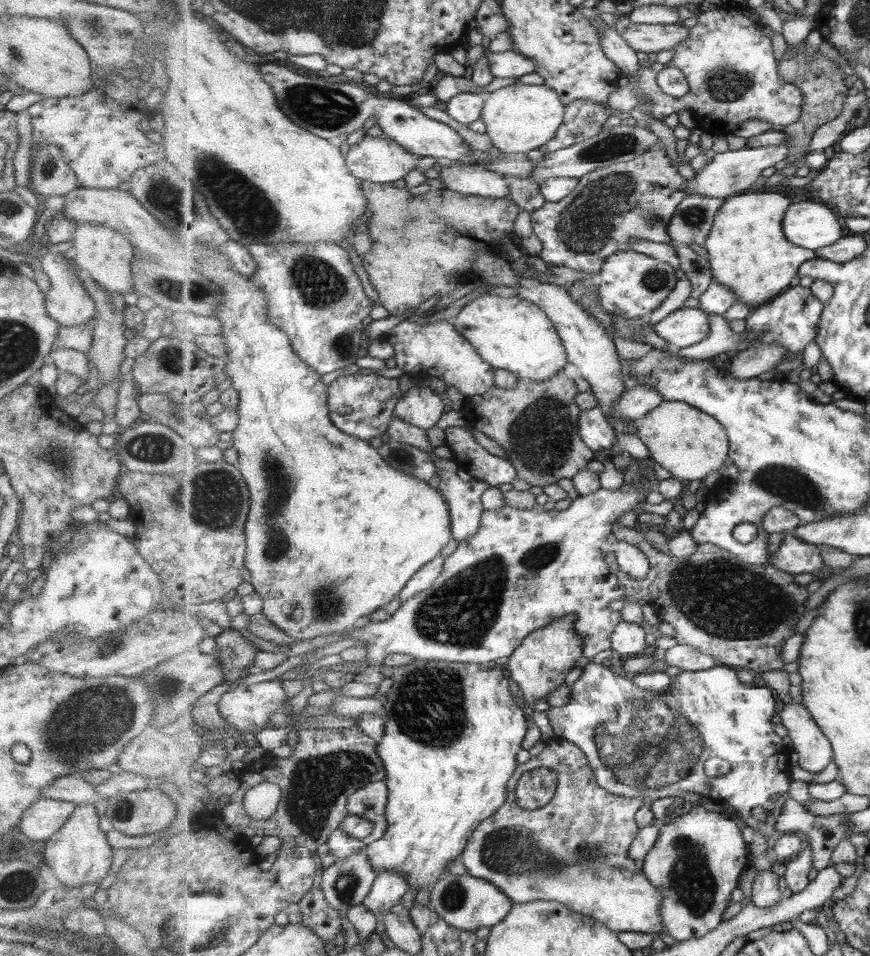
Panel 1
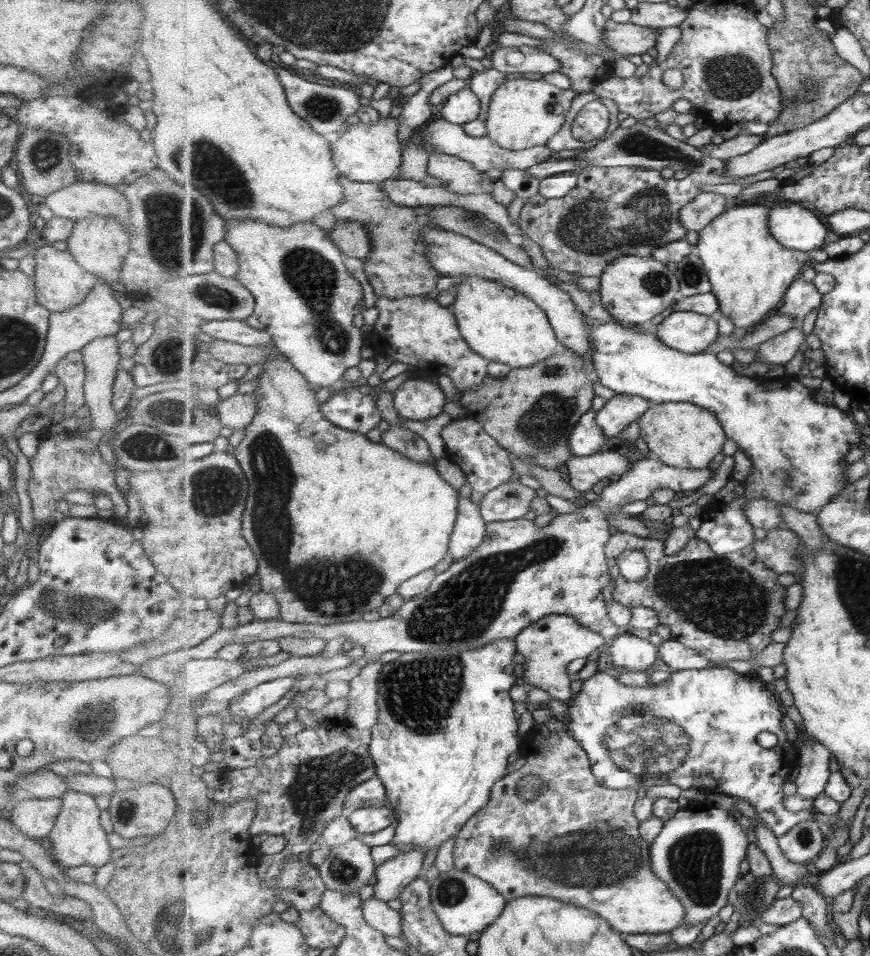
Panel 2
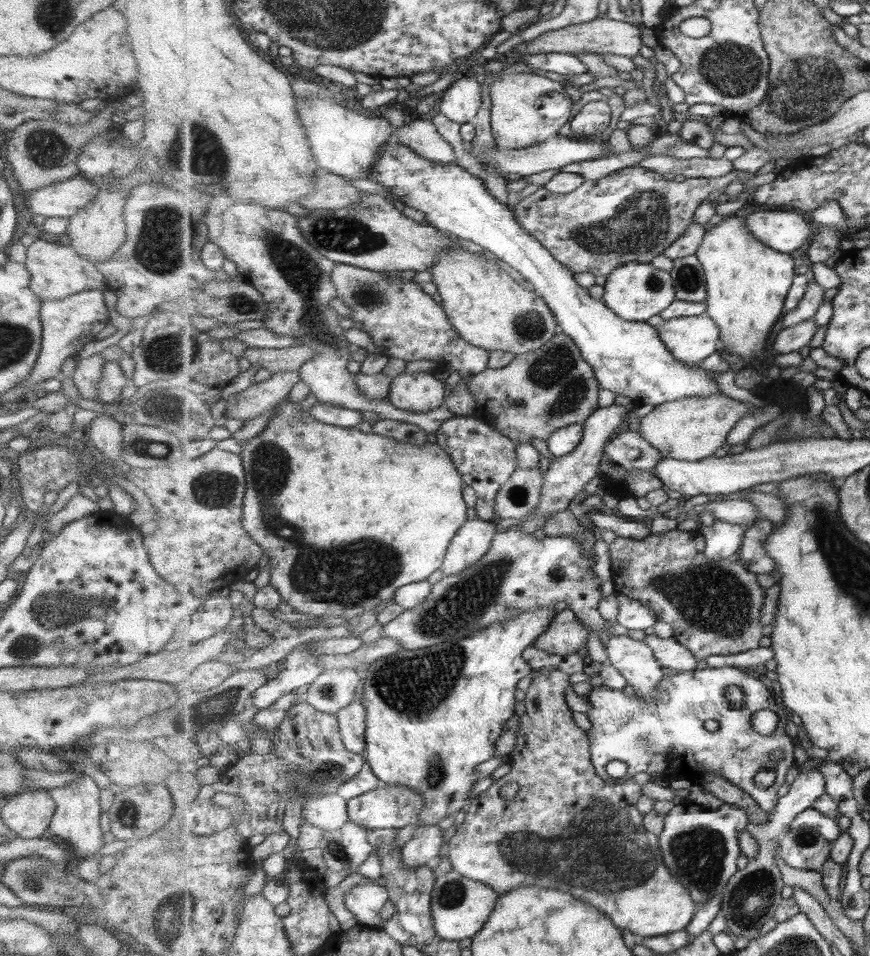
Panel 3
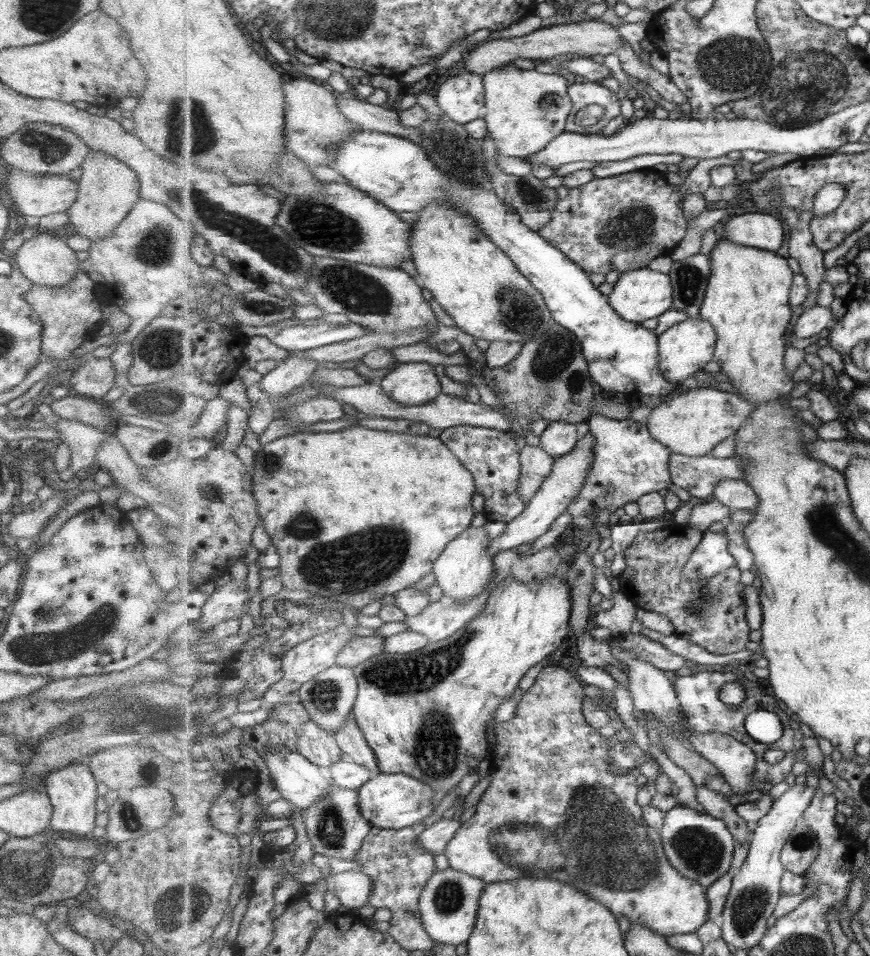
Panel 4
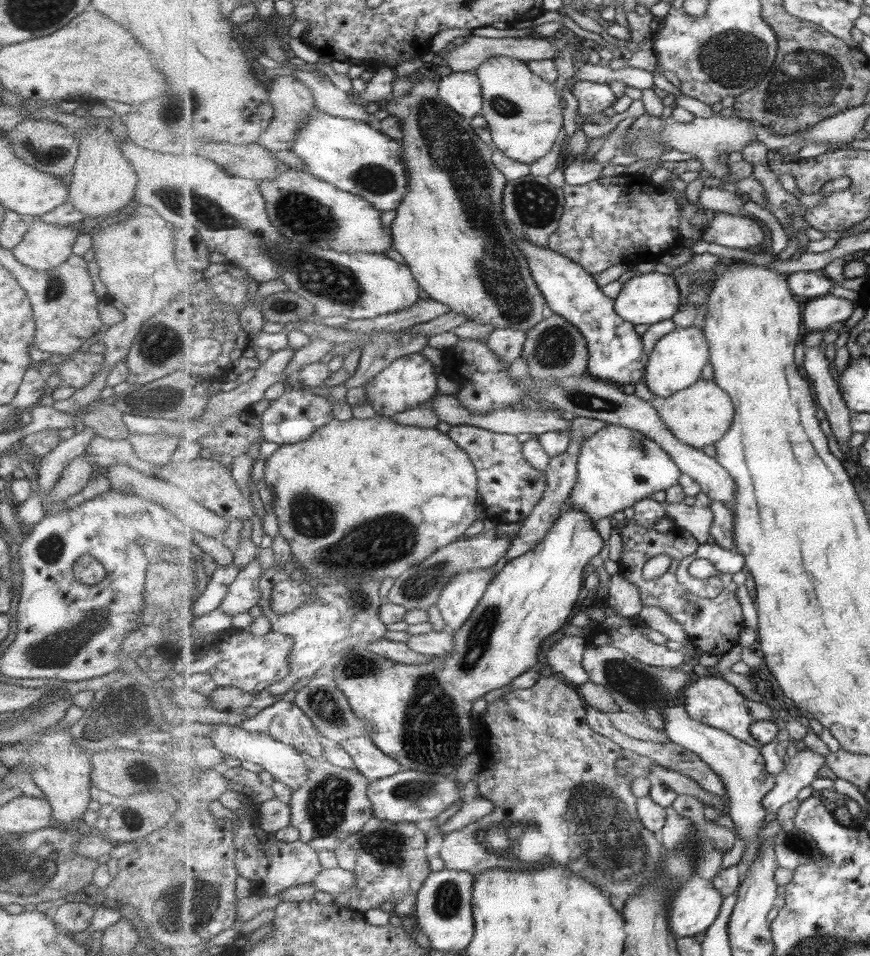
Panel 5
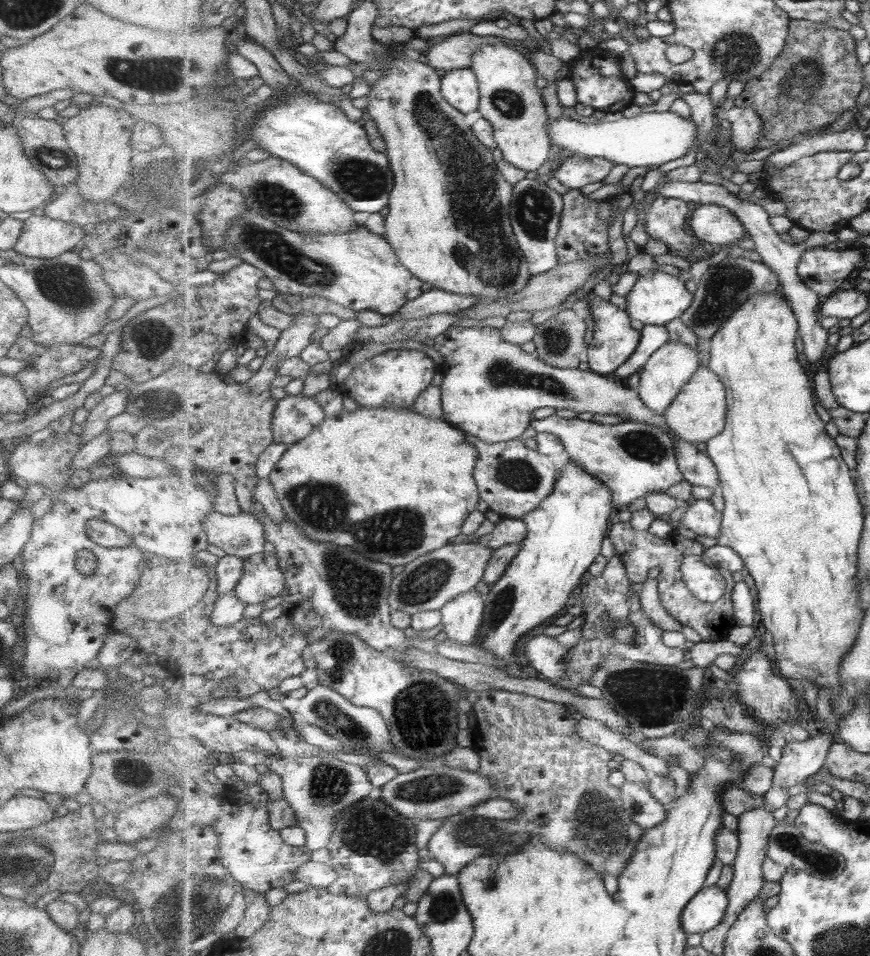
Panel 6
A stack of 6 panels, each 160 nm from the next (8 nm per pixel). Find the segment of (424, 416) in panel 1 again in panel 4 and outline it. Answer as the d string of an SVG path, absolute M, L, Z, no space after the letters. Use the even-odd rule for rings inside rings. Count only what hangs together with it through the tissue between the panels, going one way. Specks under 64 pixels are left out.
M427 362L398 363L379 381L387 396L409 407L429 404L442 395L435 368Z

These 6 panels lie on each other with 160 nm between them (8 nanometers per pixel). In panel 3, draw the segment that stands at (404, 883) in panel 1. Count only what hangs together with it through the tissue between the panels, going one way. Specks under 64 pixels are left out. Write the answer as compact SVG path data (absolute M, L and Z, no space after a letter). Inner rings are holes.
M437 825L422 826L414 837L407 841L401 849L405 867L421 867L431 865L437 860L443 846L443 834Z

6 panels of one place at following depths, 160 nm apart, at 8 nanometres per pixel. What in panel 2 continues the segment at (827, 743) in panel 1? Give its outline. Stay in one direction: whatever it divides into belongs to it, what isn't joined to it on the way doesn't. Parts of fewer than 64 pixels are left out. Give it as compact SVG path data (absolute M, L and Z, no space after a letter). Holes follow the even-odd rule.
M805 730L799 734L804 735L804 745L798 747L797 794L816 799L825 792L832 773L829 770L832 750L820 740L807 735Z

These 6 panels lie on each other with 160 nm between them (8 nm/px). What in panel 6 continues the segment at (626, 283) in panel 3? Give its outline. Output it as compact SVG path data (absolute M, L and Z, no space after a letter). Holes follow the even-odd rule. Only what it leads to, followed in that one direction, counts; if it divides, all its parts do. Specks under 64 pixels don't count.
M646 271L641 274L626 297L626 311L633 320L639 320L643 325L665 325L683 316L694 303L694 295L685 288L685 281L659 271Z

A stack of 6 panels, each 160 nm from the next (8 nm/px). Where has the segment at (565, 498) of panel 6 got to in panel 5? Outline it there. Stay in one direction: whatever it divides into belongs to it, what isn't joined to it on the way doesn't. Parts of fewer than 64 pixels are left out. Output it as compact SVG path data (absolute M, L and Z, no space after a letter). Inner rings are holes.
M569 501L547 536L533 550L509 560L494 575L475 612L455 633L453 650L434 657L432 661L412 665L379 656L361 646L341 653L333 673L336 674L339 688L347 695L353 712L359 718L374 722L376 733L372 741L407 770L453 776L465 756L471 752L477 753L479 749L476 729L471 728L471 722L478 721L471 714L473 704L485 694L511 685L517 676L539 664L543 642L567 626L567 620L584 595L585 566L597 563L603 546L605 540L599 536L590 516Z

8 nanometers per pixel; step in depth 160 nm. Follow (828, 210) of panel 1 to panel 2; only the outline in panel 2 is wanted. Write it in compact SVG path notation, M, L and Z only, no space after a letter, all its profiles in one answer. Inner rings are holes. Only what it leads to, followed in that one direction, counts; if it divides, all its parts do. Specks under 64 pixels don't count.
M791 202L771 209L770 229L781 244L803 252L821 248L829 236L827 222L817 213Z

